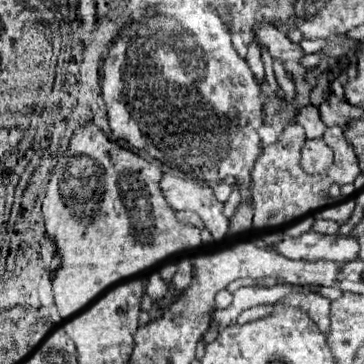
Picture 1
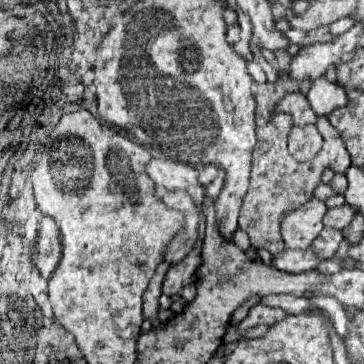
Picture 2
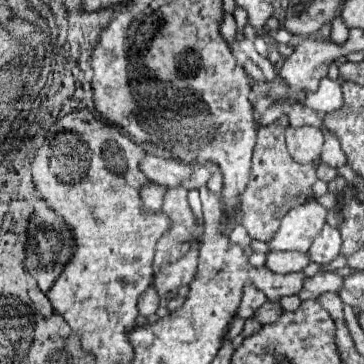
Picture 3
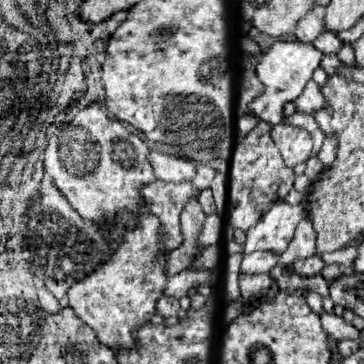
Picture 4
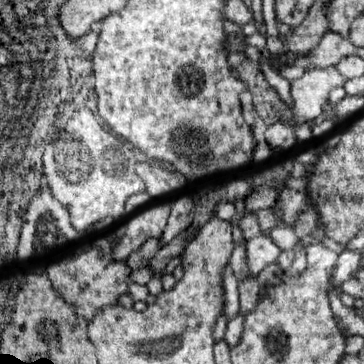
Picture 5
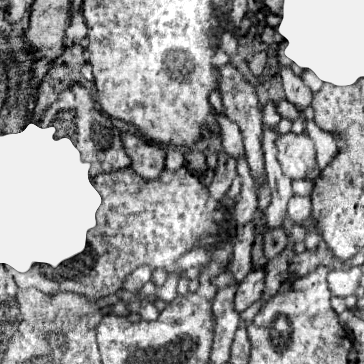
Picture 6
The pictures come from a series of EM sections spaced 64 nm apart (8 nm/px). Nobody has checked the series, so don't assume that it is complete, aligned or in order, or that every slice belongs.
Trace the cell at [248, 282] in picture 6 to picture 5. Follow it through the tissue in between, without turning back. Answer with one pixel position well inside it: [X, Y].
[258, 253]

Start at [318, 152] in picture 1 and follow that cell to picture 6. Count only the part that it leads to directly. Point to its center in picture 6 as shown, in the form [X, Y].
[296, 153]

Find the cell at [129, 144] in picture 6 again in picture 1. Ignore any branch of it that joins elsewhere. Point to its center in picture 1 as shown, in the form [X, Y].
[183, 194]

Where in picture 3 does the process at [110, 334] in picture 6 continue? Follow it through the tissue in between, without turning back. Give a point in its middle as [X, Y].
[171, 359]

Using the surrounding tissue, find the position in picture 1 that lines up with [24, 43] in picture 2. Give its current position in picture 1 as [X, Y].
[27, 48]

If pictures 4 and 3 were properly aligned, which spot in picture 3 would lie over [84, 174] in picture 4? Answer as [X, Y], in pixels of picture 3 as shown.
[72, 173]

